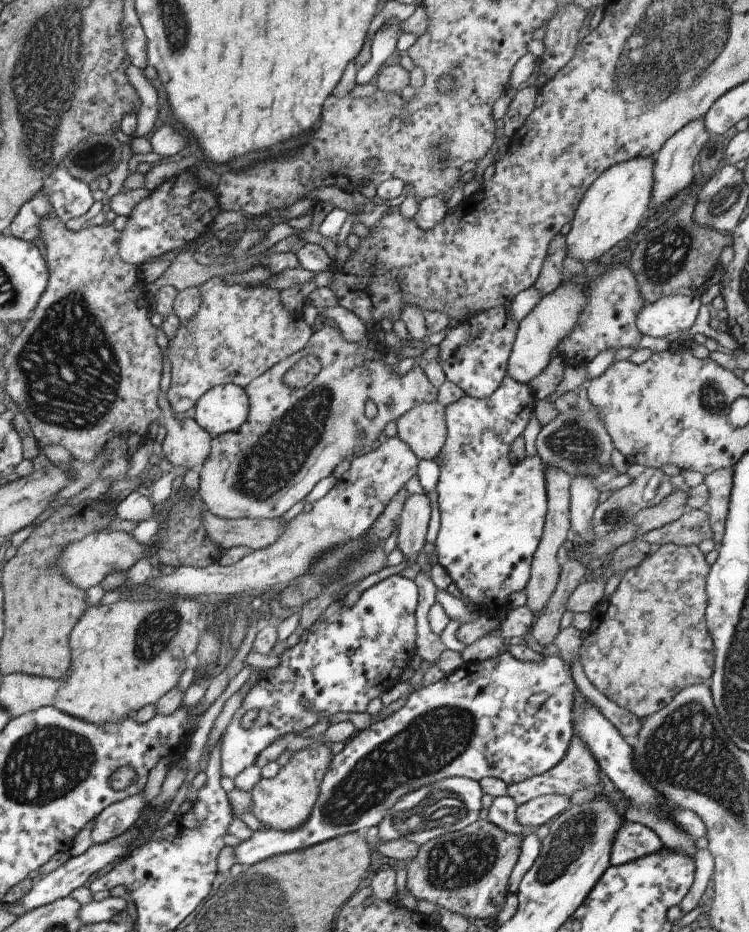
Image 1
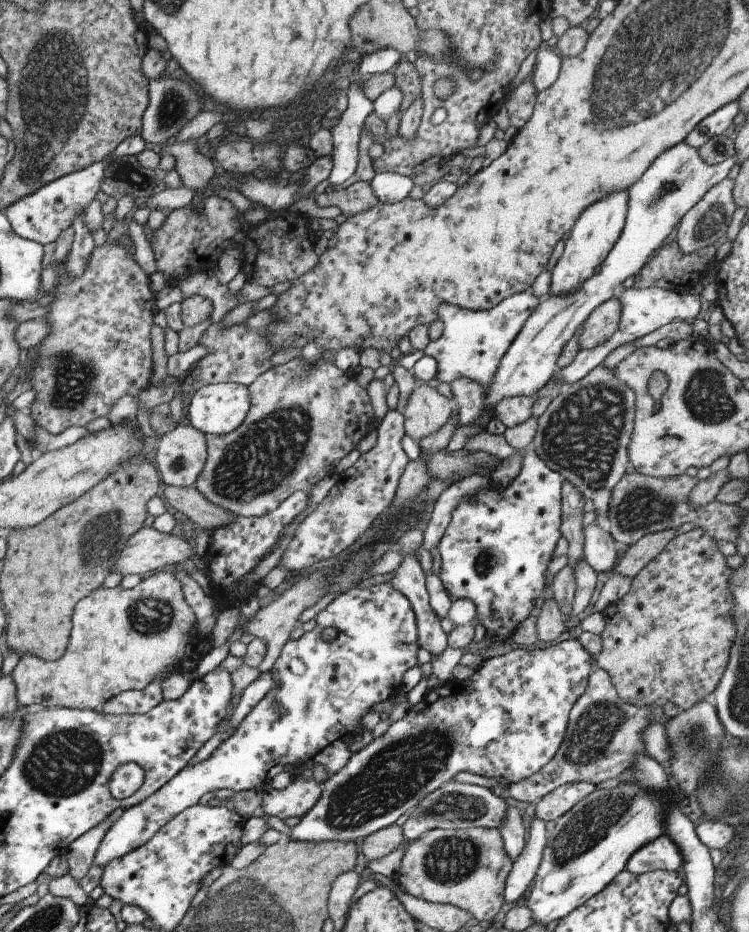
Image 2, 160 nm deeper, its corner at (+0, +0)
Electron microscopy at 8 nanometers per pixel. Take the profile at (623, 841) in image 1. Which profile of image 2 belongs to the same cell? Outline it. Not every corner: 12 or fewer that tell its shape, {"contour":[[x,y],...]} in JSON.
{"contour":[[661,835],[634,851],[631,874],[671,871],[683,877],[680,848]]}

